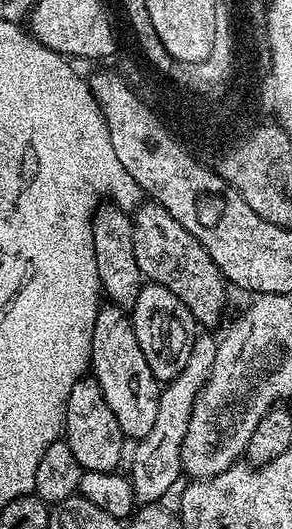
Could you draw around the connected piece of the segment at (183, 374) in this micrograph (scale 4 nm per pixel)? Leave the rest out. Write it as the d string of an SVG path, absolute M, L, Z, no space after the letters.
M198 336L191 347L191 359L187 359L187 367L179 371L174 381L168 382L161 390L159 399L159 415L155 415L155 427L147 431L147 435L136 442L137 450L133 453L133 496L141 503L157 503L161 496L176 483L182 480L181 448L183 435L187 435L187 423L191 419L193 404L197 393L205 385L211 367L215 363L217 341L214 338Z

